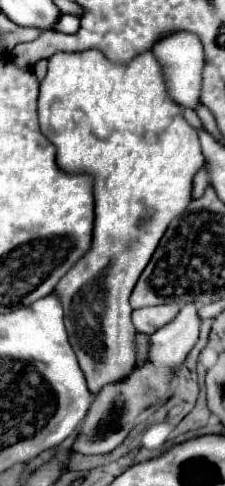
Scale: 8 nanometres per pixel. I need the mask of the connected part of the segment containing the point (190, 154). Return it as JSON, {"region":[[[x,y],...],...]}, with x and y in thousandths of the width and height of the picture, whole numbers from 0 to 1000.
{"region":[[[453,107],[249,111],[213,123],[213,152],[178,173],[169,247],[187,276],[249,300],[249,337],[293,358],[409,362],[418,477],[400,514],[249,584],[240,601],[284,634],[284,667],[311,708],[382,774],[391,802],[436,811],[471,790],[560,782],[596,757],[596,687],[578,658],[578,601],[649,551],[693,502],[764,449],[853,412],[853,370],[907,342],[871,267],[809,243],[791,218],[747,202],[711,136],[676,107],[569,132],[498,132]]]}

